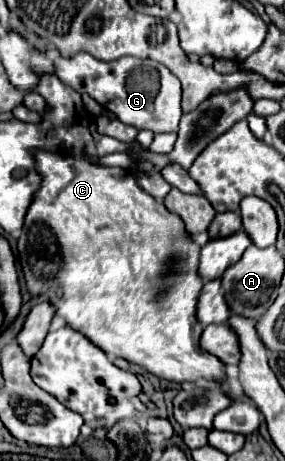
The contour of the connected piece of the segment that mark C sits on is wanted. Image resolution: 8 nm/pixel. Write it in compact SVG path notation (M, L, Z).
M36 151L36 167L38 171L44 175L44 183L40 187L40 191L34 195L32 207L28 209L20 239L18 239L18 253L20 253L20 265L26 277L26 285L30 295L36 295L36 287L44 287L48 293L48 301L56 307L56 313L62 315L70 327L84 331L84 335L88 335L88 339L92 339L92 343L96 343L102 351L106 351L108 355L114 357L122 357L130 363L136 363L140 367L144 367L148 373L166 379L166 381L174 381L174 383L196 383L198 379L206 379L206 381L226 381L226 371L224 371L224 363L214 357L212 353L204 351L200 347L200 335L204 331L202 323L196 317L196 307L198 307L198 297L202 291L202 279L198 275L198 259L200 259L200 245L196 245L184 223L180 221L180 217L172 215L162 203L158 203L154 197L150 197L144 189L140 189L140 185L136 183L134 175L128 169L122 167L100 167L100 165L92 165L88 161L80 161L80 159L72 159L66 157L62 153L48 153L48 151Z

